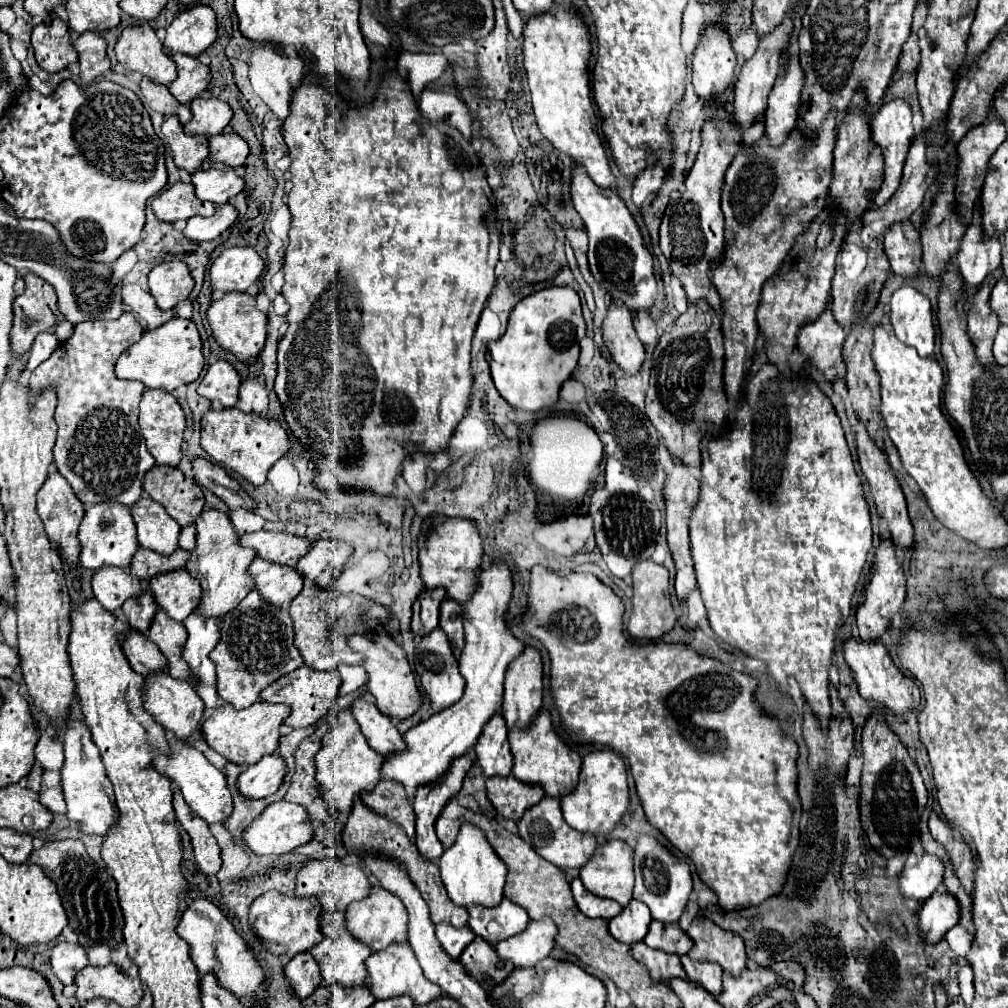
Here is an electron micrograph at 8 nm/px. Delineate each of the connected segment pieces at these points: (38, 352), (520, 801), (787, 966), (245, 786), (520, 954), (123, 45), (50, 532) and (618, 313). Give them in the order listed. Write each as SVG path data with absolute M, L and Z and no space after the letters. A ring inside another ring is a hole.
M38 334L29 351L28 364L26 368L32 372L40 362L44 362L56 350L58 340L54 334Z
M488 778L486 780L488 800L492 802L494 810L506 818L520 822L524 812L536 802L540 802L540 796L544 794L540 788L526 786L522 782L516 782L516 778Z
M776 962L776 964L770 966L770 970L780 974L782 978L792 980L796 988L800 988L802 982L804 982L804 970L802 970L802 966L798 962Z
M278 754L264 756L260 762L248 766L238 776L238 790L248 800L260 800L264 796L272 796L286 774L284 760Z
M550 918L530 920L528 928L504 942L496 944L498 958L510 960L514 968L534 968L554 948L556 924Z
M148 24L122 30L114 52L128 72L140 72L166 86L176 78L174 60L162 50L162 42Z
M54 470L50 472L44 486L38 490L38 514L40 514L42 522L44 522L44 530L46 530L46 536L48 536L50 544L56 548L56 552L64 560L64 564L72 572L76 572L78 566L80 566L78 564L80 546L78 546L78 540L76 540L76 532L78 532L80 520L84 516L84 508L82 508L82 502L72 492L72 488L68 486L68 482L64 482L64 478Z
M612 302L608 308L608 316L602 324L604 332L604 344L608 346L608 352L612 360L630 376L638 374L646 350L642 342L636 336L636 330L632 326L632 314L622 302Z

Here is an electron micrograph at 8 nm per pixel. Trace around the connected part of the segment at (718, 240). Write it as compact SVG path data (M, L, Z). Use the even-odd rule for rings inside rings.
M718 110L718 116L702 128L702 148L686 178L680 200L668 204L660 224L660 250L666 256L672 274L680 280L688 302L694 304L706 300L718 314L722 314L722 300L708 276L708 270L714 270L722 262L724 216L720 210L720 192L726 168L730 166L740 142L740 130L734 128L726 110Z

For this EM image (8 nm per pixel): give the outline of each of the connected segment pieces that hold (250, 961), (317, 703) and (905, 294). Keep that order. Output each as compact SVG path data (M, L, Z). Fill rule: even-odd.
M188 898L188 906L182 914L182 926L184 928L176 928L176 932L192 946L190 956L200 974L214 972L218 982L230 992L234 992L240 1000L258 996L258 990L264 982L264 970L260 968L252 952L246 948L244 938L240 938L236 928L216 904L206 898Z
M300 666L290 674L280 676L276 682L272 682L270 686L264 688L264 692L260 692L260 700L266 702L274 702L274 704L286 704L290 706L290 716L284 720L290 728L304 728L314 724L318 718L322 718L328 708L334 704L336 696L338 696L338 686L340 686L340 676L338 670L330 670L330 672L318 672L314 668L308 666Z
M902 286L892 294L890 308L896 338L906 346L916 348L920 356L930 356L936 334L930 300L916 288Z

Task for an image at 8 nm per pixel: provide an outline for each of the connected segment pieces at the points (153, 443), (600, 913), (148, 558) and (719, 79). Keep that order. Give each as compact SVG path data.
M144 390L142 402L140 402L140 430L146 440L148 452L156 458L156 464L178 466L180 452L182 452L182 436L186 430L186 418L172 394L164 390Z
M574 878L574 880L572 880L572 894L574 894L574 900L576 900L580 912L584 912L588 918L604 918L604 920L610 920L610 918L614 918L616 914L620 914L620 910L622 910L620 904L590 894L590 892L582 886L580 878Z
M138 546L136 556L132 556L130 572L132 572L132 576L146 582L148 578L152 578L156 574L184 568L188 558L190 558L190 552L184 548L180 548L180 550L176 550L176 554L170 554L168 558L164 558L162 554L156 554L152 550L144 550L142 546Z
M708 26L692 60L692 86L702 102L724 94L734 80L736 54L732 52L726 26Z

